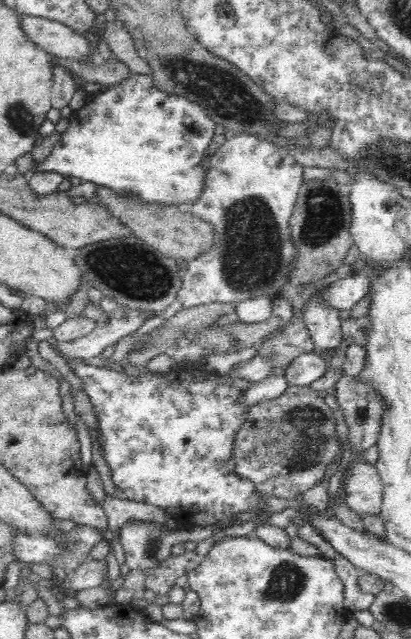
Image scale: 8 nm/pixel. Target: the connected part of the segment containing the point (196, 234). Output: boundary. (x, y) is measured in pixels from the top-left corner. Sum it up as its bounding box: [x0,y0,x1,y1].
[96,186,219,262]

